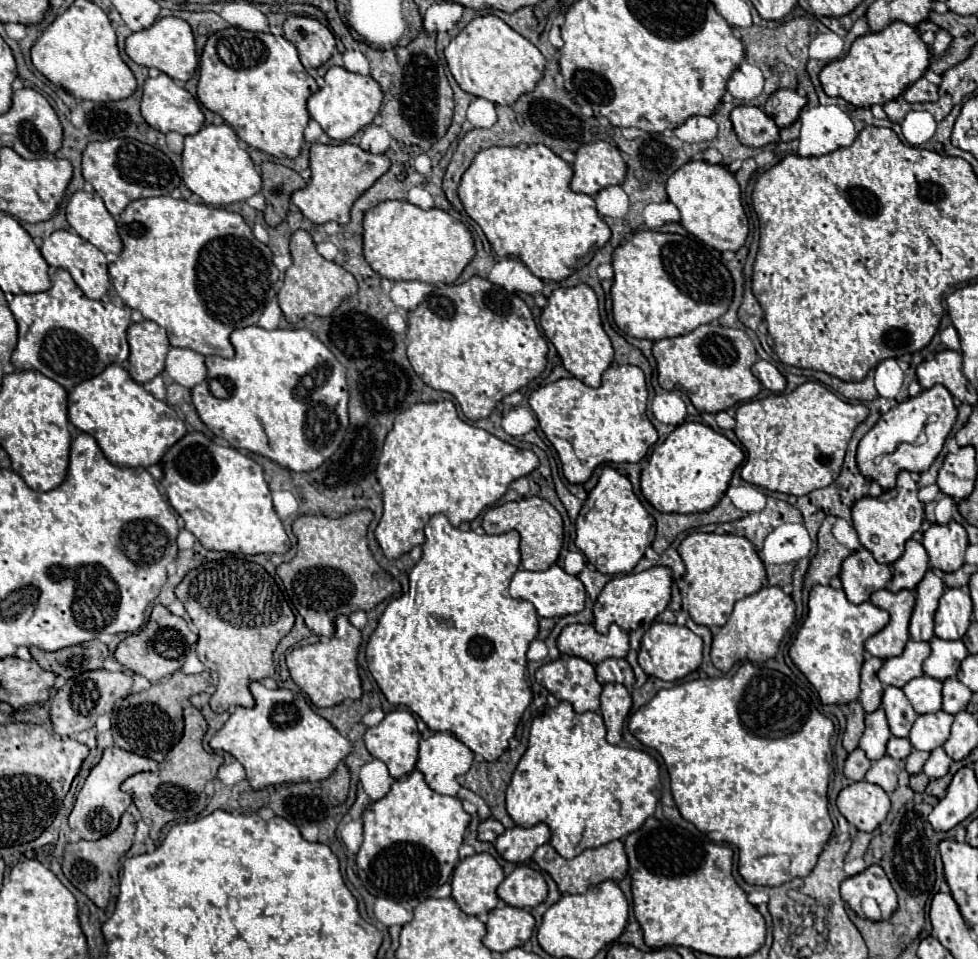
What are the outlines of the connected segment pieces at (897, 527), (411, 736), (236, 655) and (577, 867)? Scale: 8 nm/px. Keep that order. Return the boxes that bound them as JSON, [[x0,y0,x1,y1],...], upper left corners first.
[[853,471,923,565],[365,711,421,779],[175,557,295,713],[533,841,627,893]]

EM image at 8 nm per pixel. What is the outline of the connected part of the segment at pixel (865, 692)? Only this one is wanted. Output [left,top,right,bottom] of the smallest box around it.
[859,655,883,713]

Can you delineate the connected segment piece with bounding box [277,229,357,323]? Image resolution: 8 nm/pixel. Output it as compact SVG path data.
M295 231L291 237L291 255L293 265L285 271L283 287L277 295L279 307L289 323L297 323L305 315L313 313L319 317L329 317L343 299L357 293L357 281L351 273L347 273L341 265L327 261L315 249L315 243L307 231Z

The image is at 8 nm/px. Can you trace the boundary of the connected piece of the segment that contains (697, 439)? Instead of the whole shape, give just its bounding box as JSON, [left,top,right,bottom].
[641,421,745,513]

